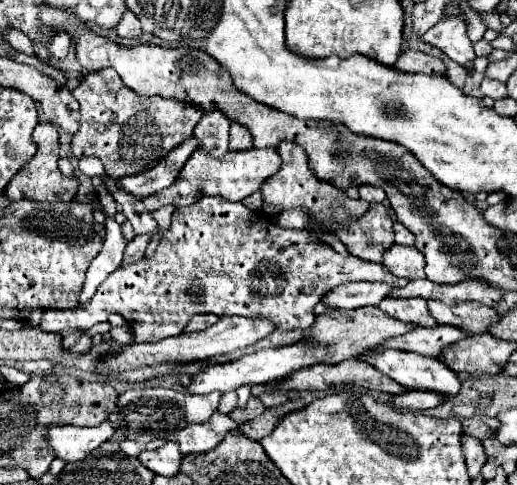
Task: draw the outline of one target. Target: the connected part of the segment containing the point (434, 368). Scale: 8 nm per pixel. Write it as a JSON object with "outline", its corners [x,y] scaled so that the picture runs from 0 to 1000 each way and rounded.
{"outline":[[[752,720],[752,724],[741,724],[733,732],[710,732],[710,736],[702,736],[702,744],[714,744],[725,761],[733,761],[737,769],[756,777],[772,794],[799,802],[799,806],[838,806],[838,810],[849,810],[861,823],[868,823],[868,819],[880,819],[892,802],[884,773],[861,748],[853,748],[853,740],[845,740],[845,736],[822,736],[822,732],[791,728],[791,724]]]}

